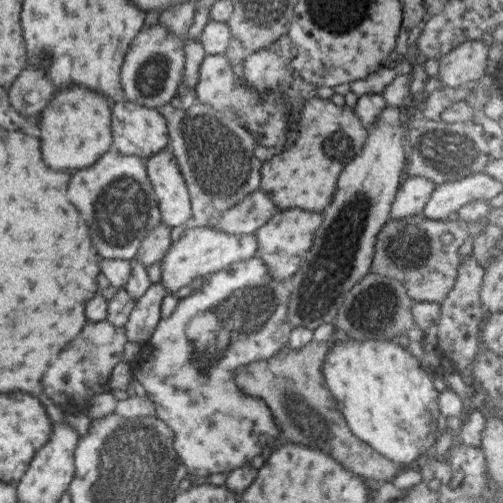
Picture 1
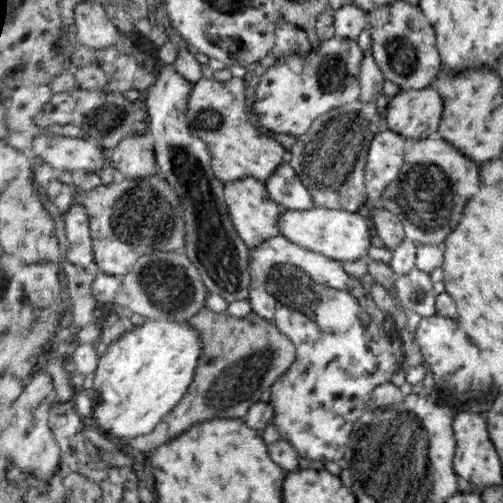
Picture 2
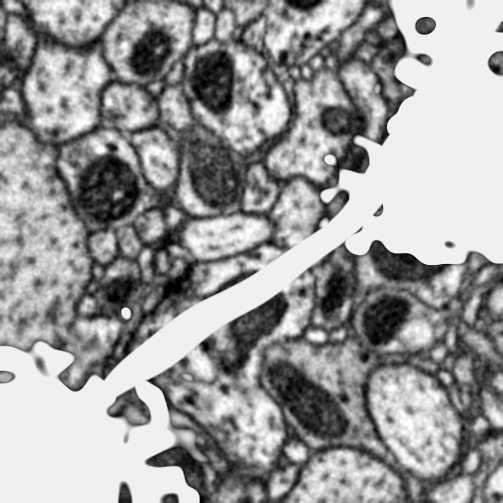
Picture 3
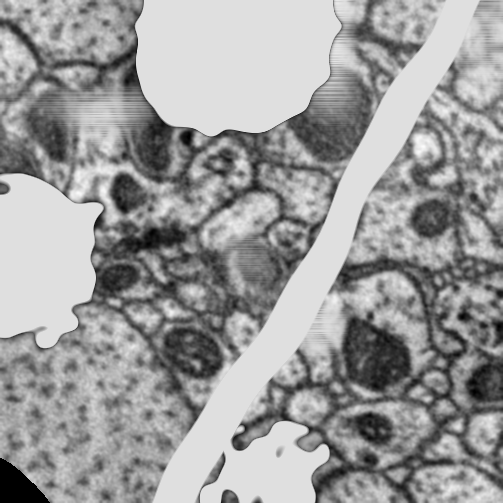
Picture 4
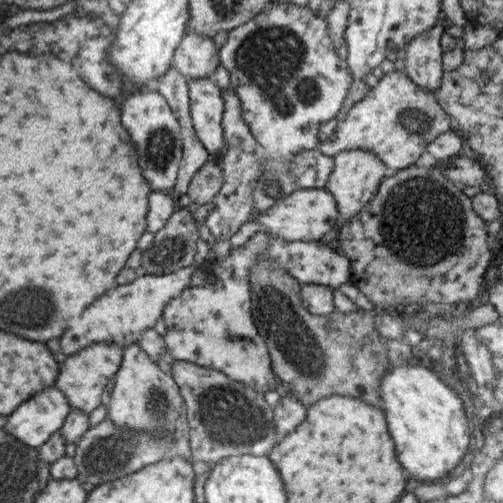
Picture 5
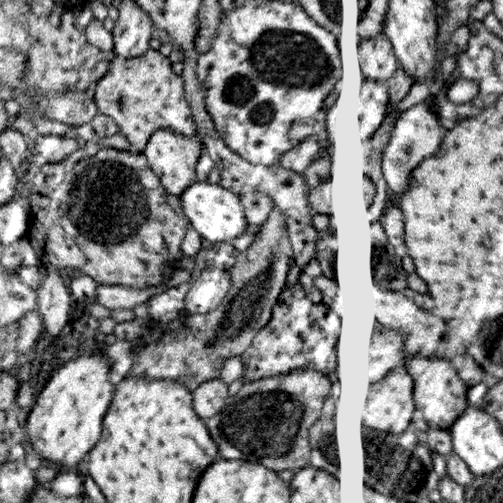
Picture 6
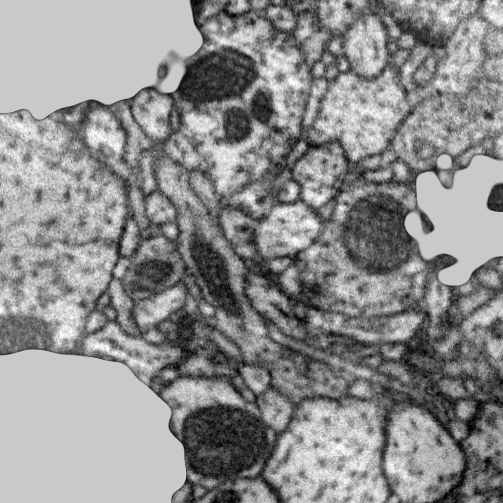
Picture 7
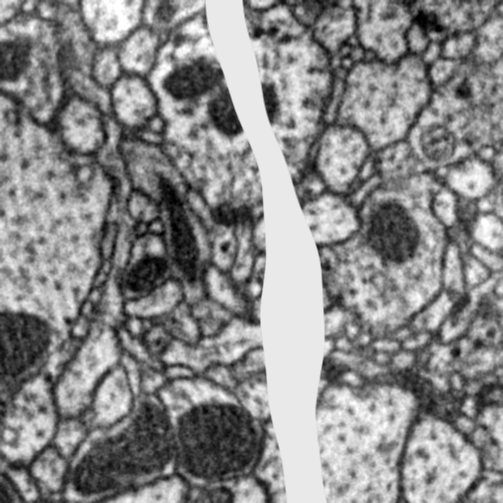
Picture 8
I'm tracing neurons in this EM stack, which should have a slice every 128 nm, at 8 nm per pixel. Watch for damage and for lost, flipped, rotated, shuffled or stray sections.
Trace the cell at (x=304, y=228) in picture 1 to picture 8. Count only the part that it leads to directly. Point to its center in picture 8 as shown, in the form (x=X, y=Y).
(x=342, y=150)

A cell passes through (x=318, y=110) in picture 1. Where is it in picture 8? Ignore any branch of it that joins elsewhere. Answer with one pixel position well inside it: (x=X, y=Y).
(x=384, y=99)

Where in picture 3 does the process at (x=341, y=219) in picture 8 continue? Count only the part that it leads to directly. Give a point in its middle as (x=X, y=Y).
(x=217, y=238)

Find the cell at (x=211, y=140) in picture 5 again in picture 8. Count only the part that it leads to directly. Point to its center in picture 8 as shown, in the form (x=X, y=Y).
(x=133, y=103)

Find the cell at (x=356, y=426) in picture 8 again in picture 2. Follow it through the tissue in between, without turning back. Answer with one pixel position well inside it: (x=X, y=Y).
(x=218, y=490)

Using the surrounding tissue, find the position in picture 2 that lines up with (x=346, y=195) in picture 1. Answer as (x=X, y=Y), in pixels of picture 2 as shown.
(x=204, y=172)

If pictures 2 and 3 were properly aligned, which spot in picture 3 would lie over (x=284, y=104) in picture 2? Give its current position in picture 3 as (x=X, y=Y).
(x=256, y=111)

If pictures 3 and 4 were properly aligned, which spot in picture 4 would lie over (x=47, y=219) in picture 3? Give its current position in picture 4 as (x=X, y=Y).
(x=124, y=373)

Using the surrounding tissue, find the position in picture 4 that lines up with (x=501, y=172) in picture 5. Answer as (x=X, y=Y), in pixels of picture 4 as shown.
(x=452, y=114)

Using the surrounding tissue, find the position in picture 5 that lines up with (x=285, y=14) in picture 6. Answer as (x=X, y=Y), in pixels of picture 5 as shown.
(x=279, y=8)

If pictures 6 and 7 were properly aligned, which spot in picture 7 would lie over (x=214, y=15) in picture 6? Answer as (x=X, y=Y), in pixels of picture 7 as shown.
(x=292, y=38)

